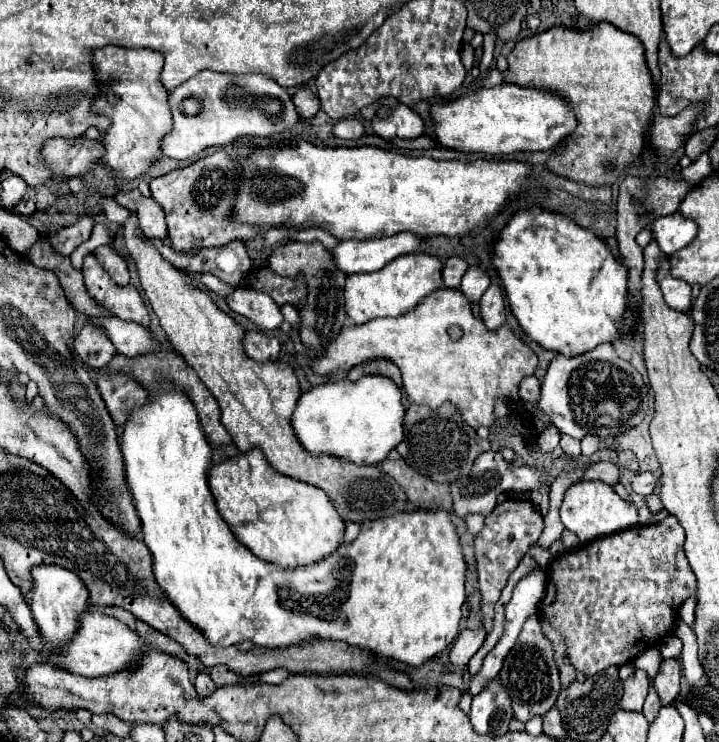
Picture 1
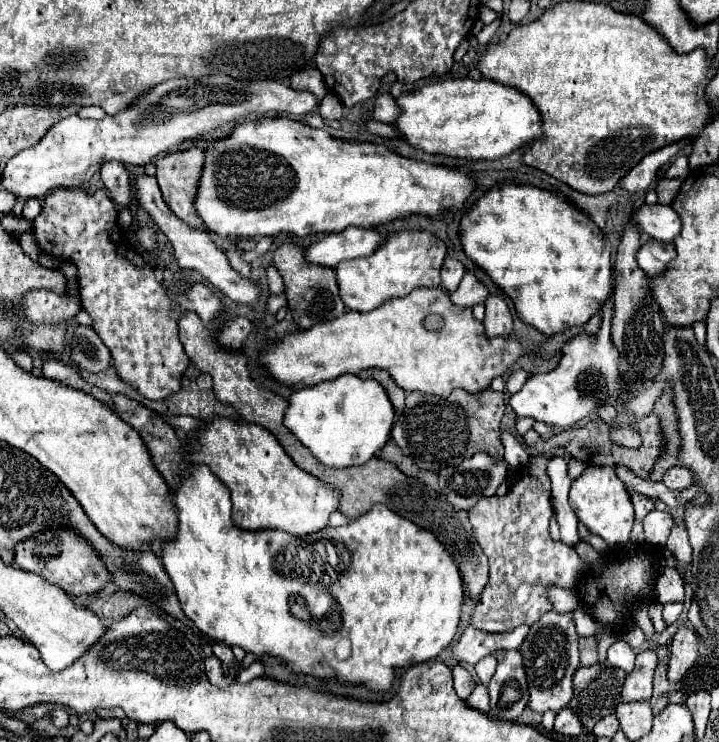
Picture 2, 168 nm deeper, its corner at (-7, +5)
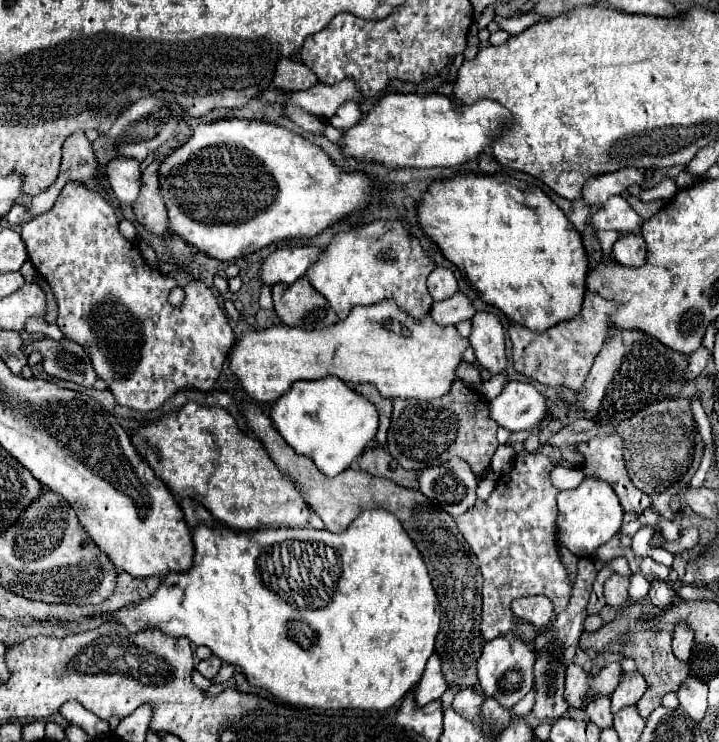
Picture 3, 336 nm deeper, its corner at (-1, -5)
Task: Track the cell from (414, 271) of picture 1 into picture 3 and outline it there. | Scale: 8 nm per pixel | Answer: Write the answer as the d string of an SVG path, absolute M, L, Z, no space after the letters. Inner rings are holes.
M373 220L357 230L339 232L329 246L323 248L317 262L307 268L305 276L309 284L327 298L339 318L349 316L357 304L371 306L387 298L395 300L397 306L413 318L423 318L433 304L425 286L433 268L435 264L423 254L419 240L413 238L399 220Z

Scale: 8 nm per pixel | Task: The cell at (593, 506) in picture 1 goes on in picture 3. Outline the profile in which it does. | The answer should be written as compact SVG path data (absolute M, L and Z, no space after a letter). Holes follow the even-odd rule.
M585 478L575 490L563 490L557 496L559 516L557 516L557 528L559 528L559 542L569 552L577 556L591 556L599 546L609 542L613 536L617 536L621 522L623 522L623 508L619 504L617 494L609 484L597 478Z

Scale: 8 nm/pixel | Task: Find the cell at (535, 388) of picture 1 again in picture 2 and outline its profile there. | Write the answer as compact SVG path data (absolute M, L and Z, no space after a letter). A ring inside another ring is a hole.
M515 370L515 372L509 376L509 380L507 380L507 388L509 388L509 392L515 394L515 392L525 384L527 378L529 378L529 374L527 374L525 370Z

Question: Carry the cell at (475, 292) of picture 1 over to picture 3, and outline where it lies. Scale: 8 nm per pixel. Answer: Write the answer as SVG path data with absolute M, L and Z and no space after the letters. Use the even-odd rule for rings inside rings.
M461 292L453 294L447 300L433 302L433 308L431 308L431 318L439 326L457 326L463 320L471 320L473 314L475 314L475 308L471 300L465 298L465 294Z

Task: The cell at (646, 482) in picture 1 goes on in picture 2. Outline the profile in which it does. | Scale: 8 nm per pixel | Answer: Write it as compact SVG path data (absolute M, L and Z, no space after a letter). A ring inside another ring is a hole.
M673 466L663 474L661 482L671 490L685 490L693 484L693 476L691 476L691 472L687 472L687 468Z

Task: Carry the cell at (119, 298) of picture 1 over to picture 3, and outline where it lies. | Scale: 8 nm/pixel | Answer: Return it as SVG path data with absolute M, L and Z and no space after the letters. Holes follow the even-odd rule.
M67 182L49 212L35 216L21 226L21 238L33 266L49 282L57 298L57 326L65 338L83 346L93 368L97 368L97 378L107 384L117 404L149 412L161 408L169 396L185 386L195 386L203 392L215 386L235 340L217 298L203 282L191 282L185 288L183 306L171 306L167 298L177 286L176 281L149 268L139 246L121 236L115 208L99 192L89 190L83 182Z

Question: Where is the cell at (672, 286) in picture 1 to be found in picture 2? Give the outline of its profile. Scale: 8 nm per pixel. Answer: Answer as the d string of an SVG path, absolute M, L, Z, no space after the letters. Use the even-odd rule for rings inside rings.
M653 240L641 246L637 254L637 262L639 262L639 268L647 272L647 276L659 278L667 272L667 266L675 260L675 256L677 256L677 250L673 244L663 244Z

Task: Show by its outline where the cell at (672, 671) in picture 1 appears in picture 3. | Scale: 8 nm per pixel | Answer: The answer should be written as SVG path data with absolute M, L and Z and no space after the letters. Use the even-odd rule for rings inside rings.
M679 622L673 628L673 654L679 660L687 662L691 656L691 646L693 646L693 630L687 624Z

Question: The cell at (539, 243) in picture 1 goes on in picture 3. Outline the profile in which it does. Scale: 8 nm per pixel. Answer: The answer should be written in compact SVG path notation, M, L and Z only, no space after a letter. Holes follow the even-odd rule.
M461 170L429 186L417 208L417 222L423 234L439 246L443 256L465 272L467 280L479 290L481 300L497 306L509 320L533 332L543 332L581 312L585 274L589 270L585 248L575 226L541 188L505 176L503 172L489 176Z

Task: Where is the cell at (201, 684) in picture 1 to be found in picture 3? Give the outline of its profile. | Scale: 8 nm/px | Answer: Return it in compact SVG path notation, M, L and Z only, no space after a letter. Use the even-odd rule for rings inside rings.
M211 656L211 658L205 658L205 660L199 660L199 664L197 664L197 670L199 670L205 678L209 678L209 680L219 672L219 668L221 668L221 660L219 660L217 656Z

